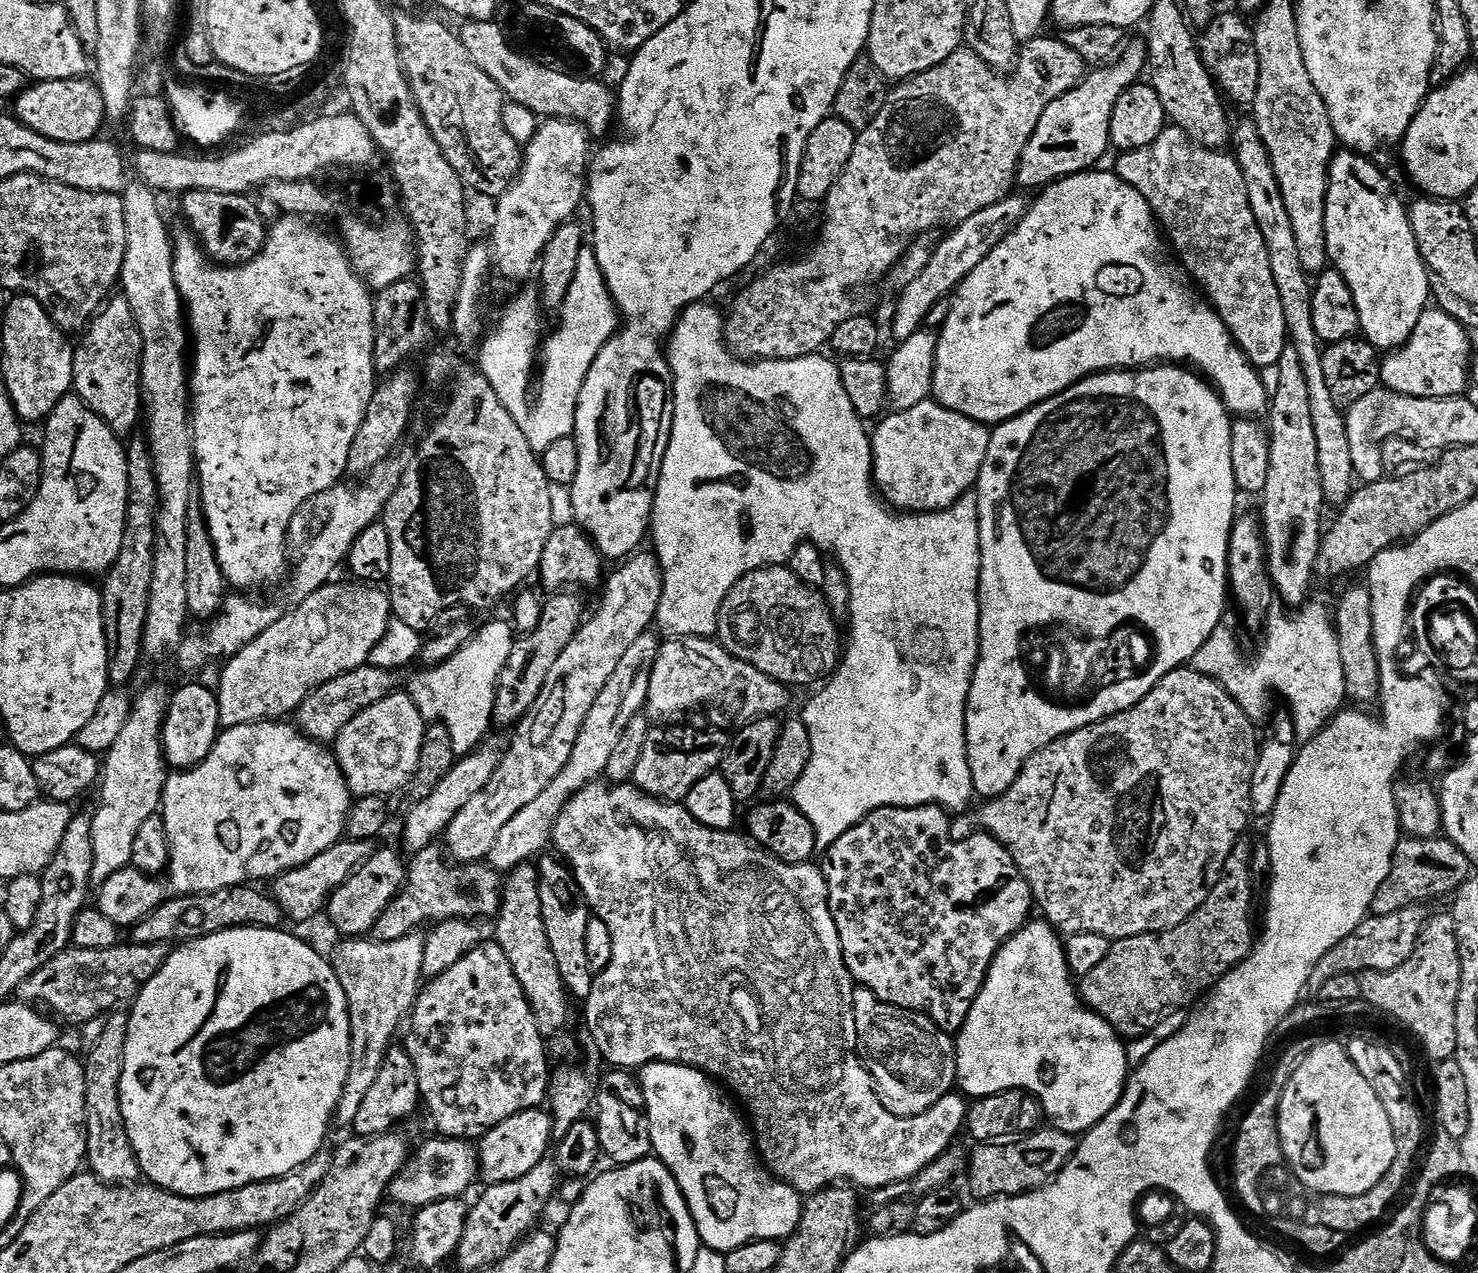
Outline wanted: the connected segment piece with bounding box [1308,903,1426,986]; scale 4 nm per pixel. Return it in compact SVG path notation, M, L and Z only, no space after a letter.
M1414 903L1409 908L1403 908L1394 914L1369 915L1349 936L1342 938L1338 946L1330 949L1317 962L1308 979L1309 985L1318 986L1322 982L1327 982L1329 978L1344 973L1389 972L1402 966L1402 962L1406 962L1406 958L1414 954L1420 933L1424 931L1426 915L1424 916L1420 908L1423 907L1419 903Z

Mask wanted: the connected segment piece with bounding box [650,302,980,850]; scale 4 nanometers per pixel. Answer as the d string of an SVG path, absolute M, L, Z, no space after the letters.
M697 302L684 309L680 313L680 319L676 321L670 335L666 340L666 361L668 369L671 372L671 379L674 381L674 404L676 400L676 412L674 411L674 419L672 421L672 434L668 438L668 449L664 455L664 461L660 467L660 481L656 487L656 501L652 507L652 519L650 521L650 540L653 540L654 551L658 559L660 559L660 569L664 571L664 589L662 590L662 602L656 611L655 627L659 629L665 637L679 638L681 636L703 636L712 638L717 635L716 620L720 616L720 607L724 599L728 597L728 592L737 582L742 579L748 572L756 572L759 568L769 566L787 565L790 554L796 549L796 545L802 543L810 543L816 545L821 552L831 554L833 552L835 563L839 564L840 569L846 574L848 585L850 586L850 606L848 607L848 616L852 620L852 641L847 641L846 651L842 656L842 663L832 673L830 679L823 685L824 689L809 702L804 708L802 719L806 730L810 734L810 760L806 766L802 778L798 778L796 785L792 787L790 793L791 803L795 804L799 812L810 822L810 826L816 832L817 849L827 850L834 841L842 838L842 834L846 834L846 830L850 830L862 818L866 818L876 808L917 808L923 804L938 804L941 808L952 814L960 814L965 811L964 808L971 800L974 800L972 791L972 775L970 774L970 762L968 761L968 743L966 742L966 710L968 709L968 695L970 694L970 686L972 685L972 675L976 669L976 663L980 657L980 519L978 519L978 502L976 501L975 491L967 492L958 502L954 502L954 506L950 506L941 512L914 512L905 514L899 510L893 510L889 505L885 504L883 499L878 495L876 486L872 482L872 441L870 432L865 421L854 410L854 406L850 406L850 398L846 398L846 390L842 386L842 378L840 377L840 369L835 359L827 360L824 354L815 356L803 356L802 358L794 358L793 360L758 360L749 362L739 359L728 351L728 346L724 342L724 322L725 317L722 312L716 308L711 308L708 302Z

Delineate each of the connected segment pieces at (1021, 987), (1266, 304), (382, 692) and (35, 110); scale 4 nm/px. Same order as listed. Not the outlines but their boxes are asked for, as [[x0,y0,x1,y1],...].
[[955,918,1130,1134],[1114,126,1290,370],[294,664,397,742],[14,79,106,142]]

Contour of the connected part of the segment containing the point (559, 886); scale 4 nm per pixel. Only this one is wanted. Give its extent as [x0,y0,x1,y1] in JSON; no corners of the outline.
[538,854,594,1001]

